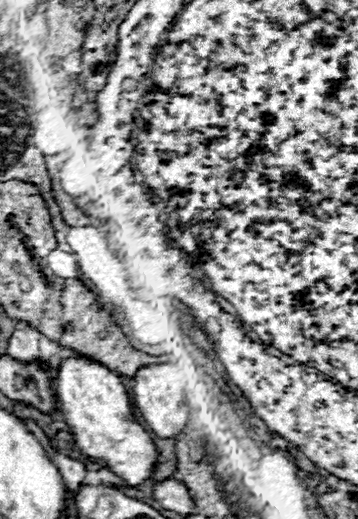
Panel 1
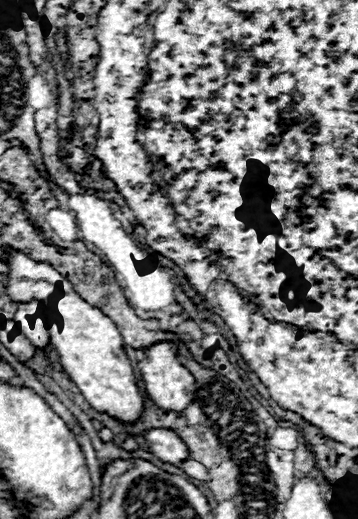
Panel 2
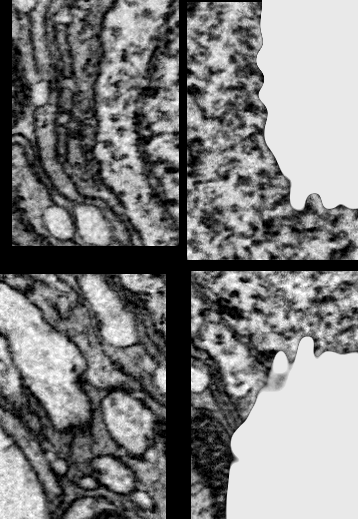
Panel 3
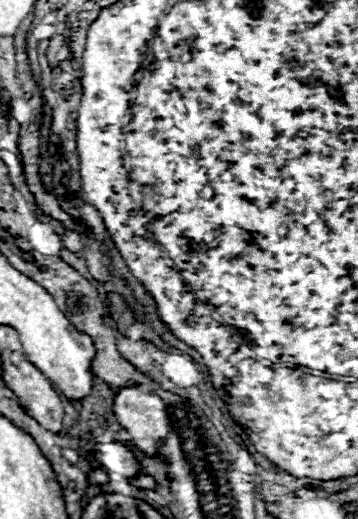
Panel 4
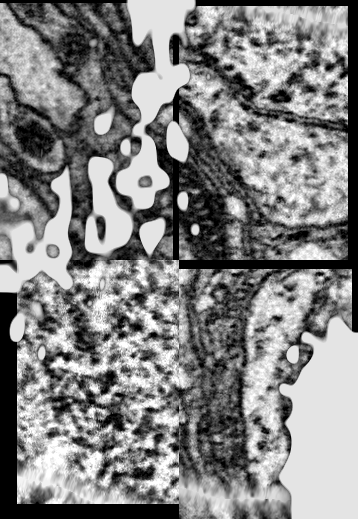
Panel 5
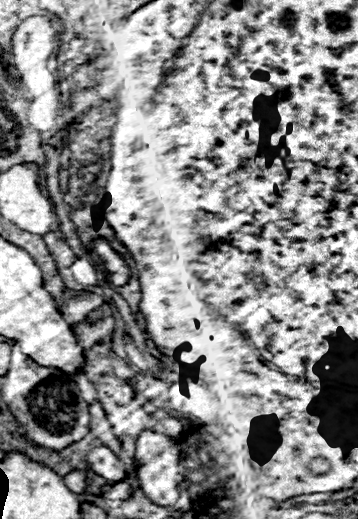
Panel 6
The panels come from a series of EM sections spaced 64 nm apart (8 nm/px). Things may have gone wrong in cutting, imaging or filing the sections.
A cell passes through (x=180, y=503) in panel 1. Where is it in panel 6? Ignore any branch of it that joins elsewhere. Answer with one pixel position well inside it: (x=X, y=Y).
(x=103, y=462)

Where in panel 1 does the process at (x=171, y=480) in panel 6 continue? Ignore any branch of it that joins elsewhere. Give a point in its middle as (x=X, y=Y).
(x=159, y=389)

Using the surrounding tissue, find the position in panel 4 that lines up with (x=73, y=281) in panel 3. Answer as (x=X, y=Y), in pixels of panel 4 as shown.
(x=87, y=267)

